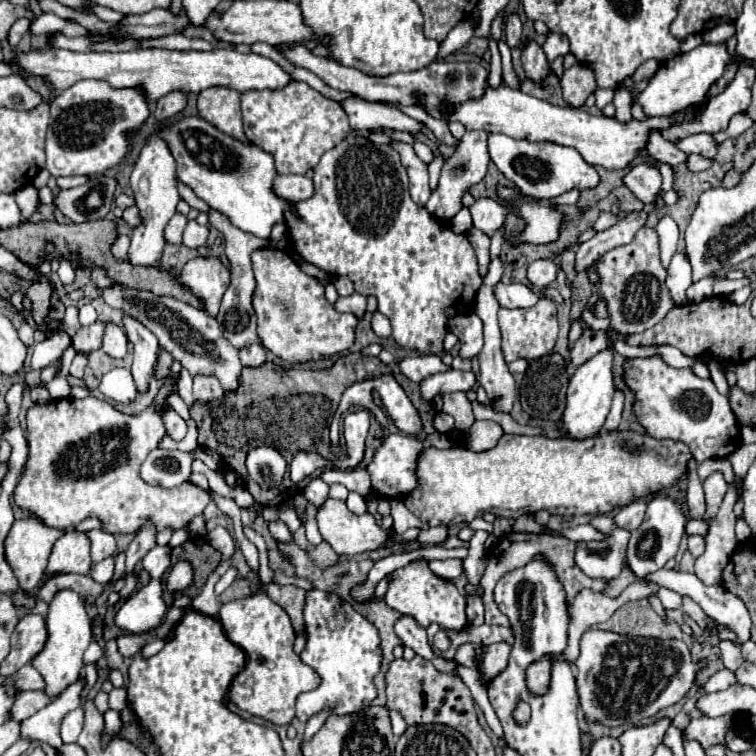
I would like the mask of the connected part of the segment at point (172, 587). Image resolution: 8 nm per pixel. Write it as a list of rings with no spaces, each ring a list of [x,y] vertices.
[[[177,562],[171,566],[167,580],[165,580],[165,590],[167,592],[181,592],[185,588],[189,588],[193,584],[193,572],[191,572],[191,564]]]

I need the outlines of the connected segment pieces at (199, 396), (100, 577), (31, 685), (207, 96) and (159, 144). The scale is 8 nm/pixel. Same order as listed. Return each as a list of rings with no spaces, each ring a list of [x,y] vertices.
[[[195,376],[193,396],[199,404],[209,404],[213,400],[223,400],[225,392],[215,376]]]
[[[109,556],[109,558],[101,560],[99,564],[95,564],[95,566],[91,568],[91,578],[93,578],[95,582],[101,582],[101,584],[109,582],[111,576],[113,576],[113,564],[115,564],[115,556]]]
[[[25,664],[21,670],[17,670],[13,676],[5,678],[7,686],[17,688],[17,690],[43,690],[43,678],[39,676],[39,672],[31,666]]]
[[[207,88],[199,94],[197,108],[199,116],[209,124],[215,124],[221,132],[227,132],[235,140],[243,140],[249,144],[243,126],[241,126],[241,106],[239,106],[239,92],[229,88]]]
[[[153,132],[149,136],[145,148],[141,150],[141,156],[131,174],[131,188],[133,188],[143,224],[131,232],[131,246],[129,246],[129,254],[127,254],[129,264],[145,266],[145,268],[157,268],[161,264],[163,246],[165,246],[163,228],[175,214],[177,202],[181,200],[181,196],[177,192],[177,182],[179,180],[175,176],[175,160],[173,160],[167,144],[161,140],[159,132]]]

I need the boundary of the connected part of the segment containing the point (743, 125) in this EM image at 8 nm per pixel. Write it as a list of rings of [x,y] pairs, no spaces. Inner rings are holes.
[[[736,114],[731,118],[726,130],[715,132],[715,134],[713,134],[713,136],[715,136],[715,144],[721,144],[721,142],[727,138],[735,138],[740,136],[746,130],[748,130],[748,127],[750,128],[753,124],[753,120],[751,120],[751,118],[749,118],[746,114]]]

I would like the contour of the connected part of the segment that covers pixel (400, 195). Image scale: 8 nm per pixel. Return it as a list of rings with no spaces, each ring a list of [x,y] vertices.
[[[349,132],[345,140],[327,150],[315,166],[313,184],[315,196],[303,202],[291,202],[283,214],[297,254],[333,276],[349,276],[355,284],[355,292],[377,296],[379,312],[389,318],[393,328],[391,336],[399,346],[417,348],[421,354],[441,354],[447,320],[471,310],[481,286],[477,256],[467,236],[455,234],[449,226],[433,220],[425,208],[419,208],[409,196],[407,170],[399,154],[389,144],[365,140],[363,134]]]

